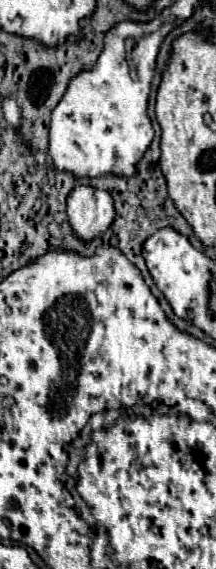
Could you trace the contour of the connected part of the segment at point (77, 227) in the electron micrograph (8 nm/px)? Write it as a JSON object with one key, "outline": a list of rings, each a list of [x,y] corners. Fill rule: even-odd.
{"outline":[[[74,188],[68,196],[68,218],[74,236],[84,244],[104,236],[114,222],[116,210],[112,196],[96,188]]]}

